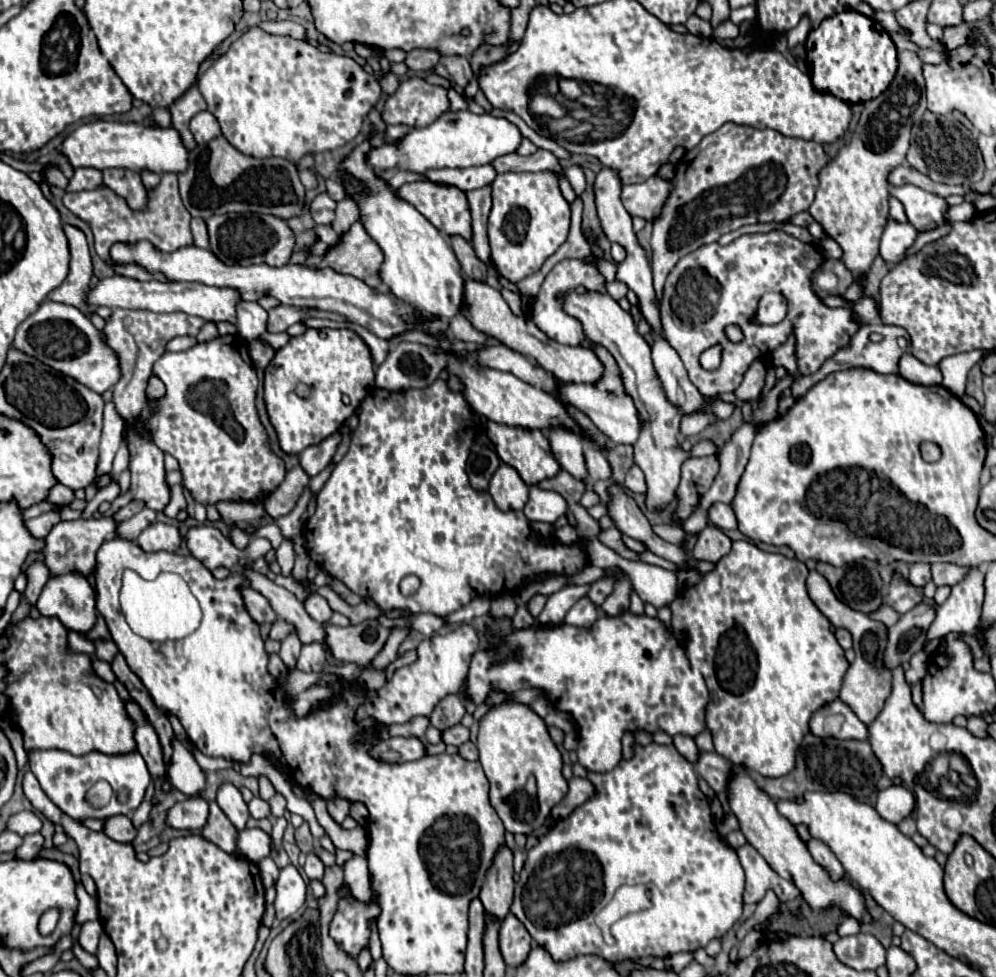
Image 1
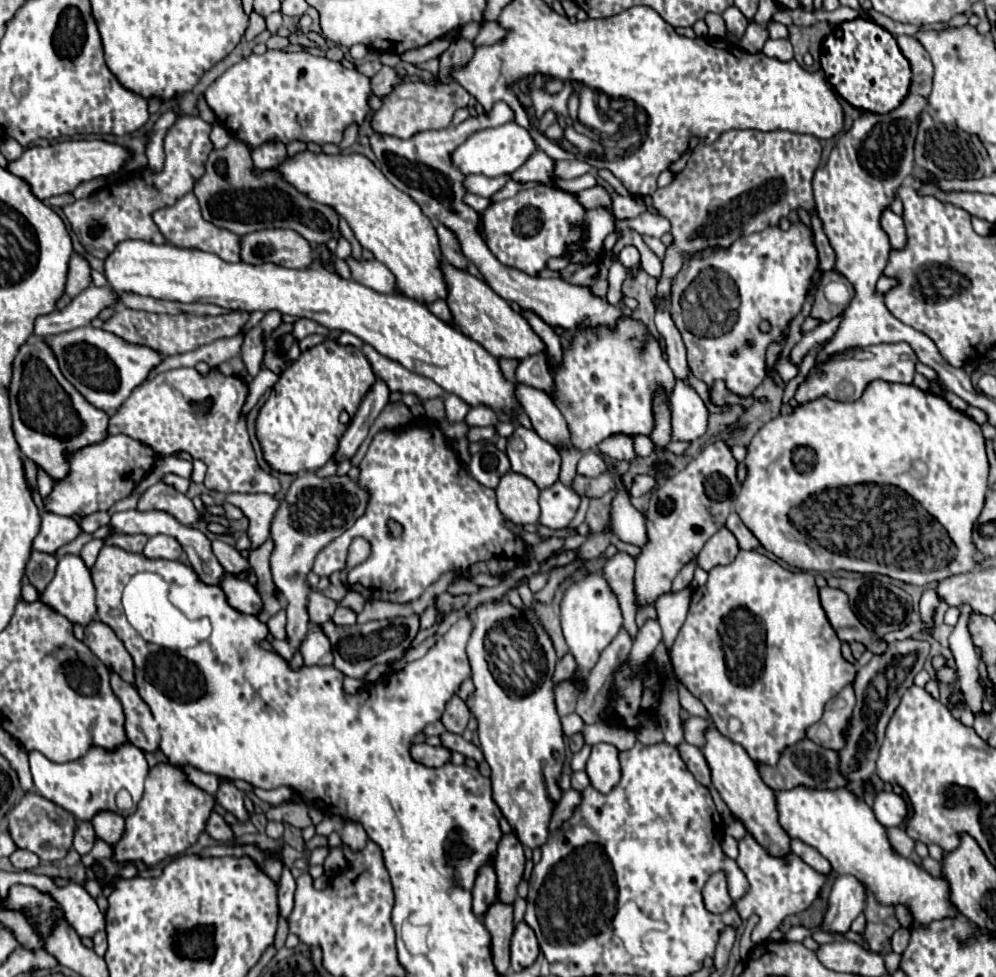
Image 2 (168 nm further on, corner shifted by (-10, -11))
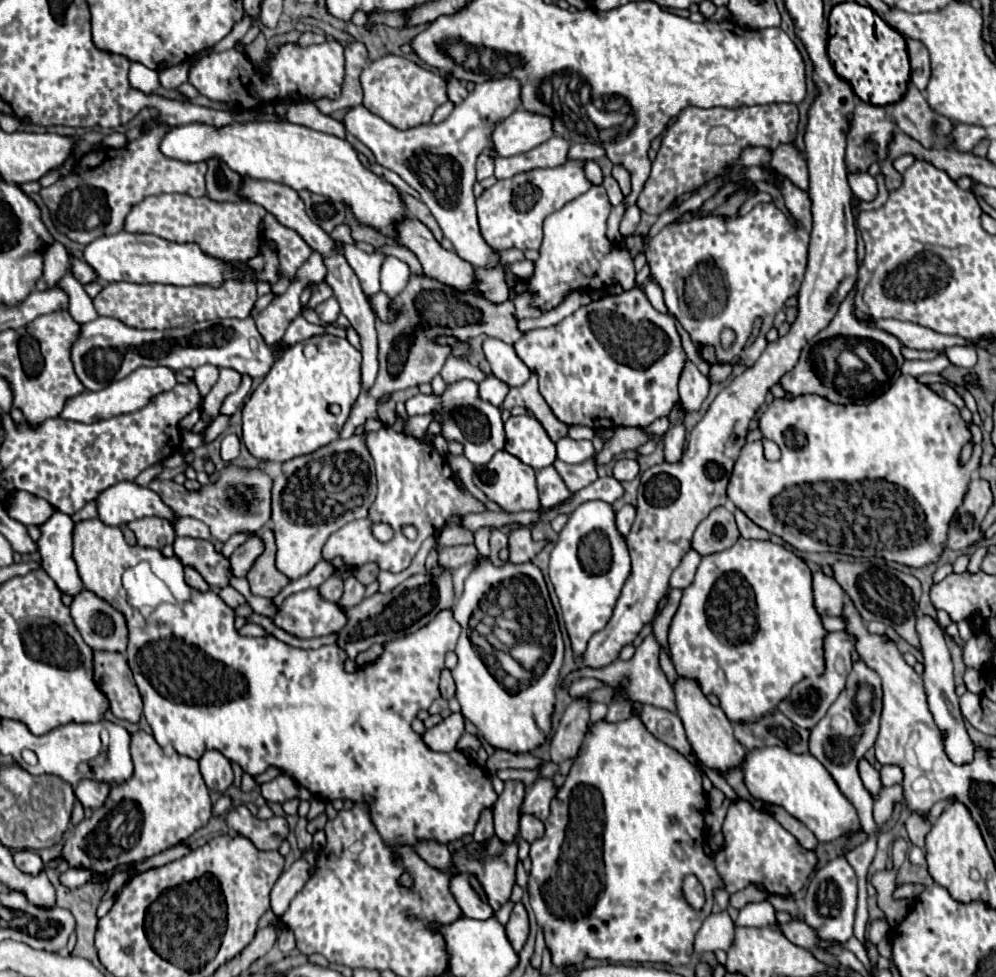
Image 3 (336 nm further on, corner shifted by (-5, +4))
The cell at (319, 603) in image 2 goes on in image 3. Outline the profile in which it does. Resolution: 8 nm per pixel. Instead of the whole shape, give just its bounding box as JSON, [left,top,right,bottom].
[318,576,342,602]

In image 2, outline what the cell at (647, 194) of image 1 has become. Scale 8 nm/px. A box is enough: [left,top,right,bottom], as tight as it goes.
[611,193,647,219]

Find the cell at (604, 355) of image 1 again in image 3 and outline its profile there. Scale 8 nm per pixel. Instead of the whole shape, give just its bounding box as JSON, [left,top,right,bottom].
[514,288,688,430]

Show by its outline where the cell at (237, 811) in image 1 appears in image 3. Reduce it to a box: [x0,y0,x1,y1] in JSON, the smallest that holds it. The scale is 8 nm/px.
[198,750,232,792]

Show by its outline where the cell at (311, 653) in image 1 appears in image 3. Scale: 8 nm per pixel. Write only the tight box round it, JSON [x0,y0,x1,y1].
[274,588,346,638]

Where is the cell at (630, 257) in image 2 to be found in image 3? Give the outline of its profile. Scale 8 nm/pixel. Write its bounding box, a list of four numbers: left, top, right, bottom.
[620,204,640,236]

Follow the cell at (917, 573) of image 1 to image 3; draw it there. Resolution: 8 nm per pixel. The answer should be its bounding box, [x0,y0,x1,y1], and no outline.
[916,616,976,764]

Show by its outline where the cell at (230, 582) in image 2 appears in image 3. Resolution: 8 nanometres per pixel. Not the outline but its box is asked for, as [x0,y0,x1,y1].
[174,538,230,586]

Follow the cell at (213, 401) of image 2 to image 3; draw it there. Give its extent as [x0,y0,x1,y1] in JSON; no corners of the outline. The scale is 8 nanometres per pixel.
[60,366,176,424]

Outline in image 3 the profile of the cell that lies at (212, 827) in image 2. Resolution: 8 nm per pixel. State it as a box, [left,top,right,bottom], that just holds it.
[226,806,288,850]

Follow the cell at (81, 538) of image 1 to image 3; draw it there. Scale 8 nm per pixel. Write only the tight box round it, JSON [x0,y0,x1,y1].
[4,492,52,526]

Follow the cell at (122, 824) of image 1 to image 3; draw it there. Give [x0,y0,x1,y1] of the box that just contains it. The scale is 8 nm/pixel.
[74,780,110,808]

